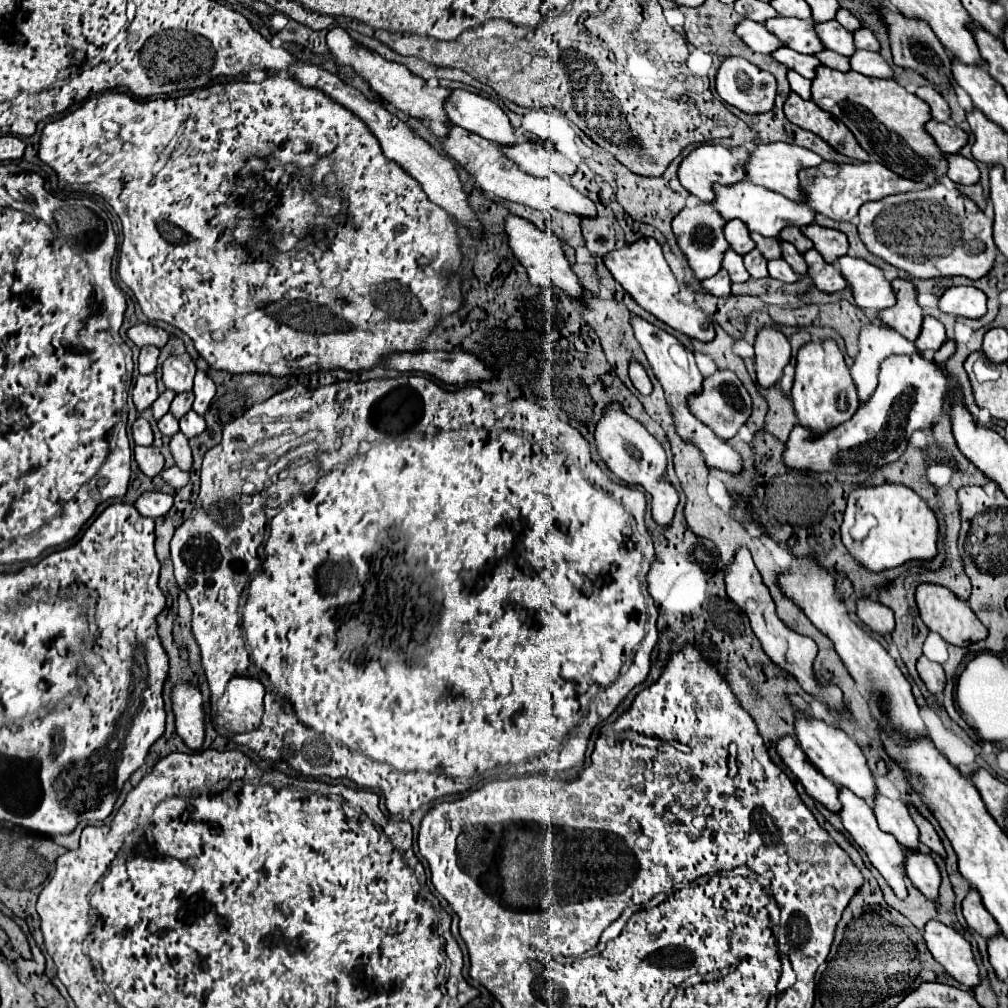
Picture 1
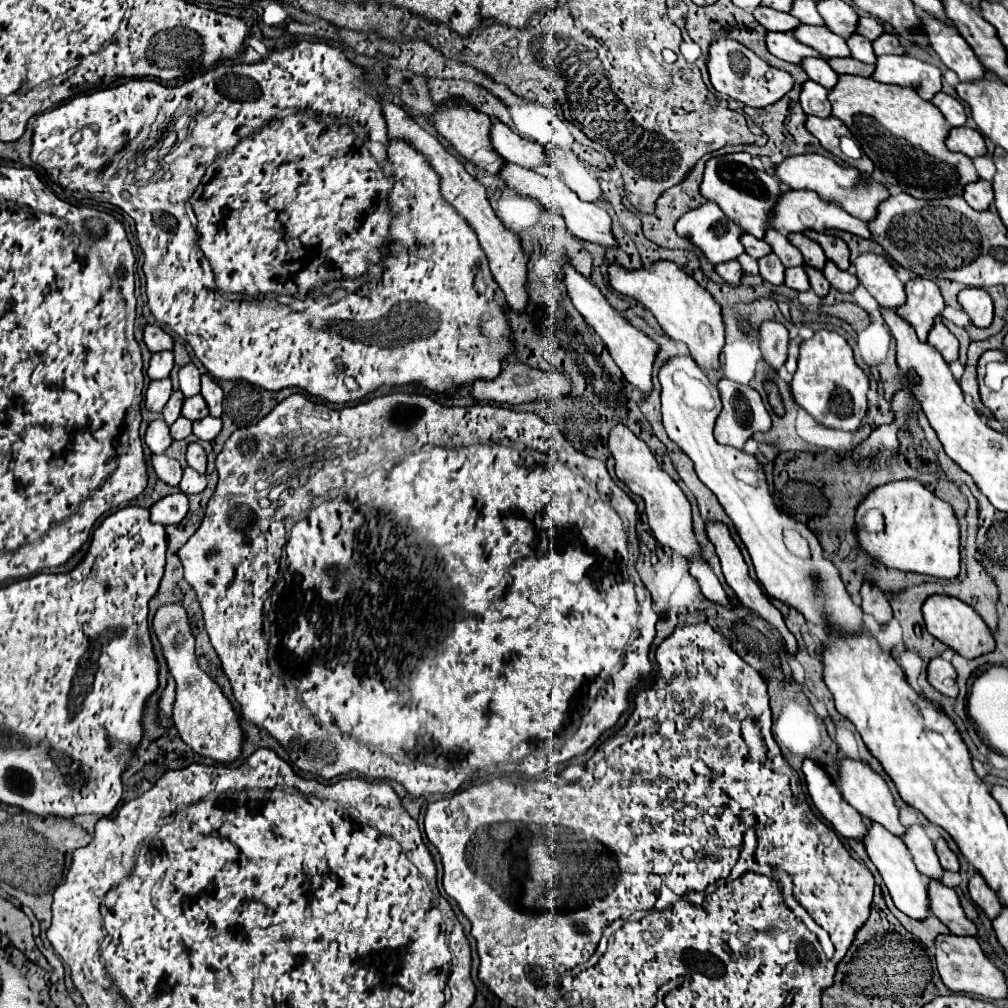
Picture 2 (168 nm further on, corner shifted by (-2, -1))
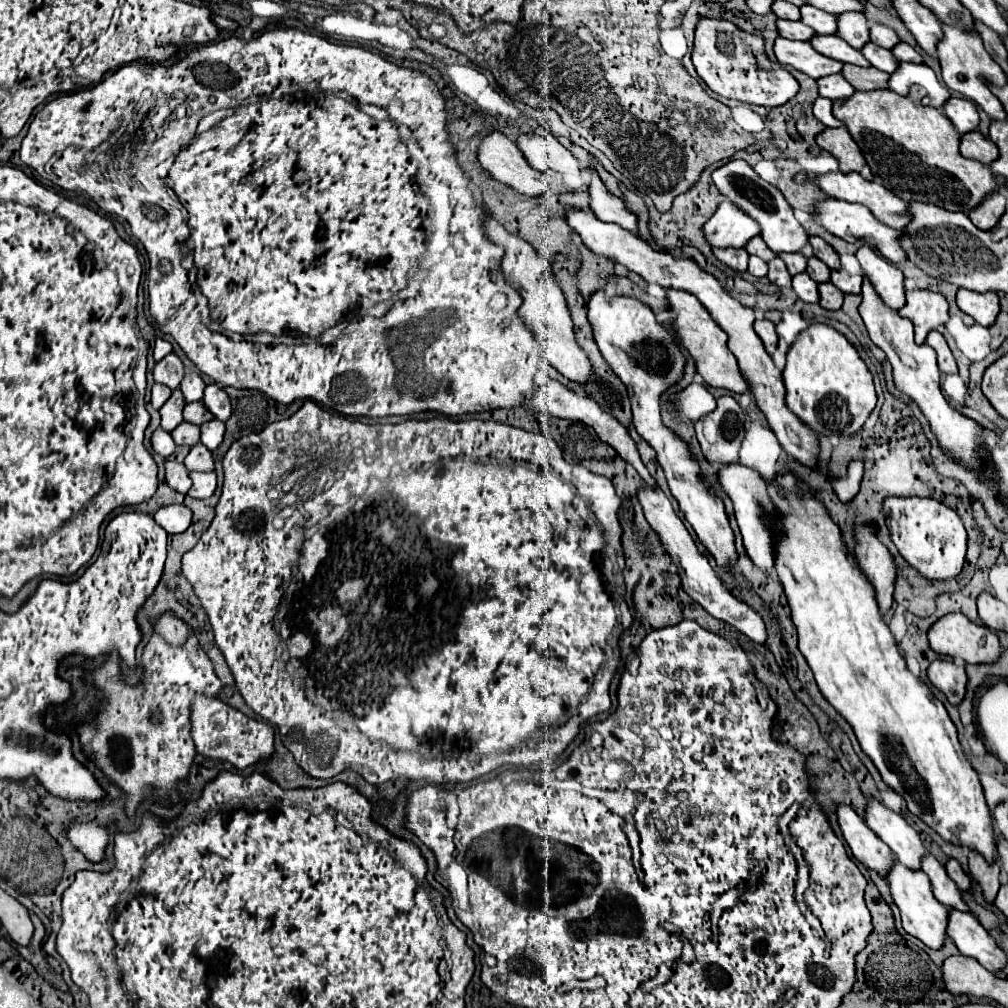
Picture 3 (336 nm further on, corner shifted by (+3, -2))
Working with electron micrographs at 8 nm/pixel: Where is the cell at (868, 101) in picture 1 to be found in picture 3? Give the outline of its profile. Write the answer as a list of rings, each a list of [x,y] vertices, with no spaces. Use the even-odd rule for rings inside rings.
[[[913,85],[905,97],[891,89],[855,91],[849,99],[833,101],[833,115],[845,123],[859,145],[875,183],[883,183],[903,201],[935,203],[951,211],[967,211],[969,207],[971,211],[1003,183],[991,175],[987,165],[959,153],[959,131],[951,127],[943,111],[921,105],[921,99],[923,87],[919,85]]]

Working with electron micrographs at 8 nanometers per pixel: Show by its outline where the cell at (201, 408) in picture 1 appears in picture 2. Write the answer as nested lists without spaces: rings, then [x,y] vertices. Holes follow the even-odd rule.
[[[208,374],[202,376],[202,396],[204,396],[206,404],[208,404],[210,414],[212,414],[212,416],[222,416],[224,392],[222,392],[222,388],[218,386],[218,382],[216,382],[212,376],[208,376]]]

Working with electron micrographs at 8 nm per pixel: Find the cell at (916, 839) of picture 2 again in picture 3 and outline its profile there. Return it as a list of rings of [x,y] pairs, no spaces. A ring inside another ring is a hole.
[[[923,855],[921,857],[921,871],[927,873],[929,881],[931,881],[931,889],[933,889],[933,895],[939,903],[947,905],[949,909],[961,909],[961,911],[969,911],[969,907],[963,903],[961,899],[961,891],[959,887],[949,879],[949,875],[945,873],[945,867],[931,855]]]

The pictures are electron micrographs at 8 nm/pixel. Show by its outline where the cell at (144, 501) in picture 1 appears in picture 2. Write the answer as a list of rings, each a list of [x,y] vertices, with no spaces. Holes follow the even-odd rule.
[[[178,492],[178,494],[170,494],[166,498],[162,498],[160,502],[156,502],[150,508],[150,518],[152,522],[158,522],[162,526],[170,526],[170,524],[180,524],[186,514],[188,514],[190,506],[188,506],[188,498],[186,494]]]

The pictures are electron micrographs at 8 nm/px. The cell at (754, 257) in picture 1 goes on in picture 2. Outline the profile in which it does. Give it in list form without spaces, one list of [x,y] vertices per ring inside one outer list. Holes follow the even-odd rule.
[[[768,254],[764,258],[758,260],[760,262],[760,276],[764,280],[768,280],[770,284],[784,284],[784,264],[780,262],[780,258],[776,258],[776,254]]]

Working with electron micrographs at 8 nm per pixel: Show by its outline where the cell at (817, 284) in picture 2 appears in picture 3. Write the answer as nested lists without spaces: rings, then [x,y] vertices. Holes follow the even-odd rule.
[[[819,283],[819,305],[823,309],[839,309],[843,305],[843,293],[833,283]]]

